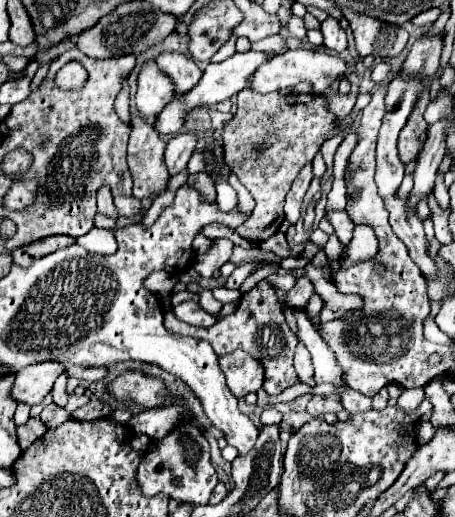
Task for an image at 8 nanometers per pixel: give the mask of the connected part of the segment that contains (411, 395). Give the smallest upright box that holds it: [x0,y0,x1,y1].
[398,388,424,412]

